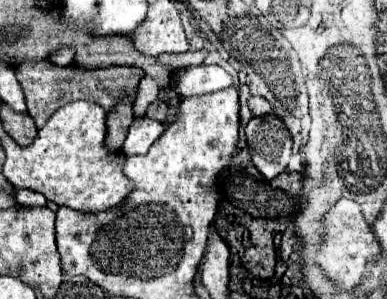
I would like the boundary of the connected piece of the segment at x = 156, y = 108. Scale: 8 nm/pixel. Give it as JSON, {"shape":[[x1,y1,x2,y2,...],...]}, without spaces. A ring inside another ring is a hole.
{"shape":[[156,99,154,103,148,105,144,117,148,117,148,119,156,119,156,121,160,121,160,123,166,123,166,119,168,119,168,105,166,105,164,101]]}

